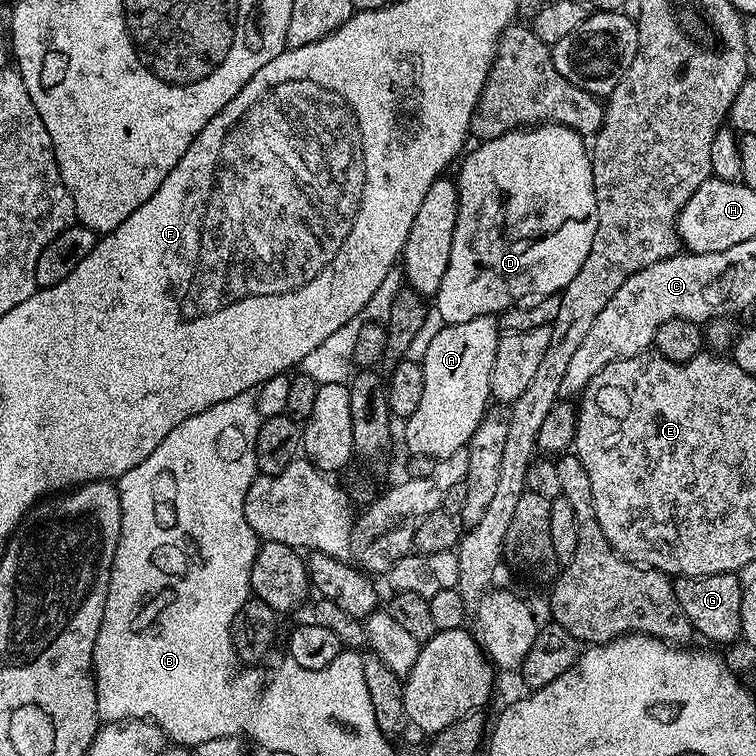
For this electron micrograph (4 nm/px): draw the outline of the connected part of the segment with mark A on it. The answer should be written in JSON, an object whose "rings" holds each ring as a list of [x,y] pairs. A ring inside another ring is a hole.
{"rings":[[[491,316],[444,324],[441,329],[429,338],[424,348],[424,385],[418,410],[403,421],[407,451],[435,461],[471,445],[474,430],[478,430],[490,408],[490,370],[494,370],[494,354],[502,335]]]}

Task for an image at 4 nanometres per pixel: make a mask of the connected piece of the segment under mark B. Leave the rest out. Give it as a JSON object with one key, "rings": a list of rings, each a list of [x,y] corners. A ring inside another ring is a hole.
{"rings":[[[252,392],[238,394],[238,398],[230,398],[226,402],[218,402],[218,406],[210,406],[210,410],[202,410],[202,414],[194,414],[194,418],[186,418],[182,426],[174,426],[176,440],[168,440],[168,504],[136,504],[136,512],[128,512],[128,544],[116,544],[114,550],[115,564],[112,566],[108,593],[106,594],[106,606],[102,614],[102,626],[98,630],[98,638],[94,642],[94,654],[92,655],[92,671],[96,678],[96,701],[98,702],[98,714],[101,721],[115,722],[118,720],[146,720],[149,719],[156,724],[164,733],[170,736],[208,736],[208,680],[216,680],[216,696],[224,696],[224,672],[237,672],[238,661],[236,651],[232,645],[232,623],[237,608],[241,608],[250,599],[251,588],[251,567],[254,566],[255,556],[260,550],[261,541],[250,530],[244,513],[244,499],[246,490],[250,490],[252,481],[256,479],[256,439],[262,419],[259,414],[256,398]]]}

